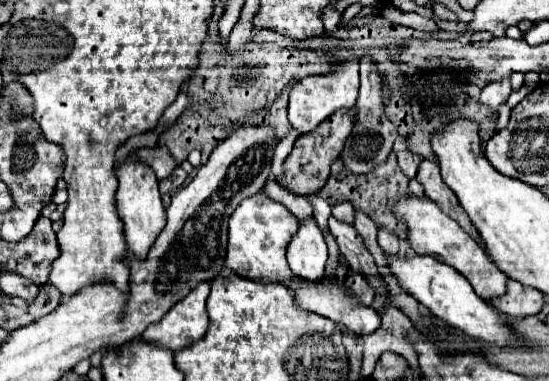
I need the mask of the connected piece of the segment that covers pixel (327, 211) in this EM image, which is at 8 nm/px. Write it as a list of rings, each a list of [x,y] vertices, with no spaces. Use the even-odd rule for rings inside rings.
[[[307,196],[309,198],[309,202],[313,204],[313,208],[315,208],[315,220],[317,220],[317,224],[321,226],[321,230],[325,232],[327,230],[327,220],[329,220],[329,216],[331,216],[331,206],[327,206],[327,202],[323,200],[323,198],[319,198],[319,196]]]

